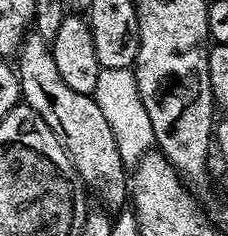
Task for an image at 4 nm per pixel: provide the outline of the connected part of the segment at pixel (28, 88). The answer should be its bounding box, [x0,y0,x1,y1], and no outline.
[16,30,128,209]

